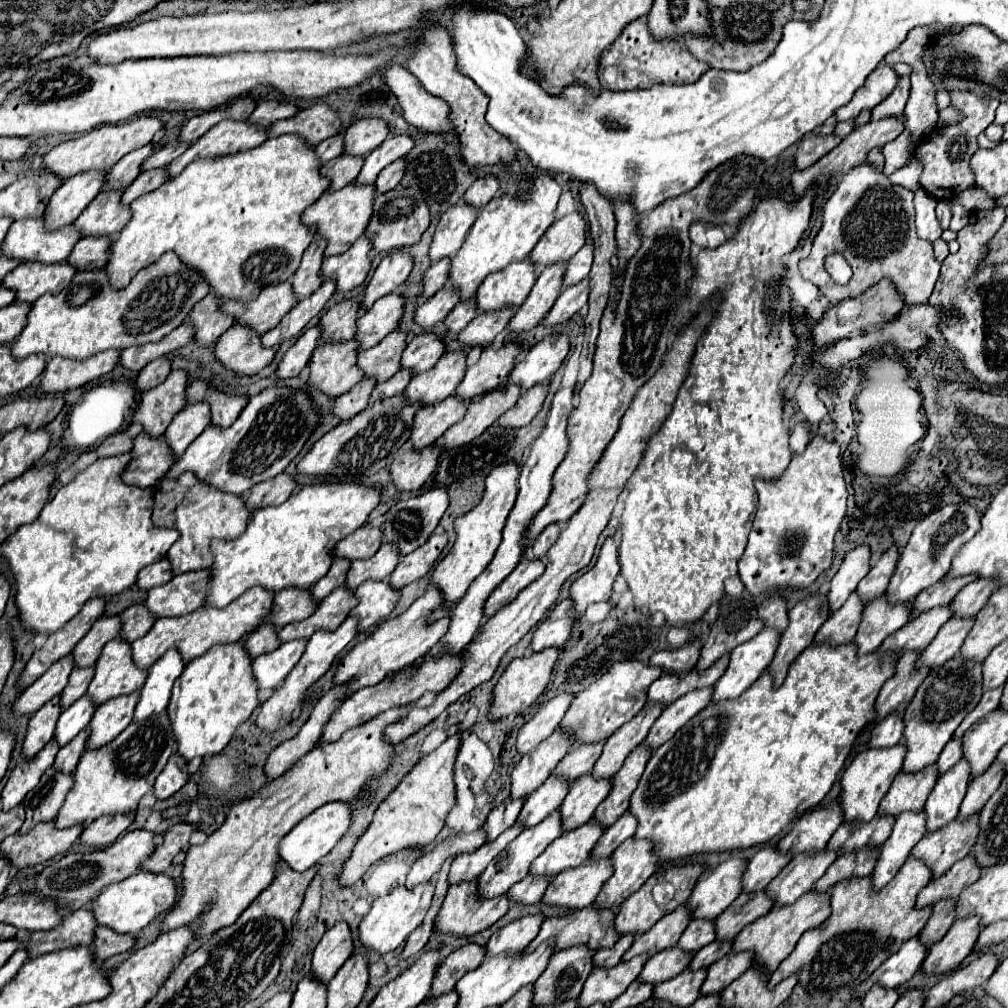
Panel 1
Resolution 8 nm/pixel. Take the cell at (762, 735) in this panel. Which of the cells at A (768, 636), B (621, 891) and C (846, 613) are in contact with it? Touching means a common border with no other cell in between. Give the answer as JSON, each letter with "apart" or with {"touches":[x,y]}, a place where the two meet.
{"A":{"touches":[743,691]},"B":{"touches":[652,847]},"C":{"touches":[832,642]}}

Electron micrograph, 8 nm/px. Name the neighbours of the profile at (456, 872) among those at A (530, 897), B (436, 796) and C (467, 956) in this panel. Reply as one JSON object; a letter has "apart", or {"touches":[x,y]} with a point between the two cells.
{"A":"apart","B":"apart","C":"apart"}

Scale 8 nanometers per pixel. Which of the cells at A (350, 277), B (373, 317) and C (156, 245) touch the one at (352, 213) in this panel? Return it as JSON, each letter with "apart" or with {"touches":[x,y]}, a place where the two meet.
{"A":{"touches":[345,251]},"B":"apart","C":{"touches":[305,209]}}

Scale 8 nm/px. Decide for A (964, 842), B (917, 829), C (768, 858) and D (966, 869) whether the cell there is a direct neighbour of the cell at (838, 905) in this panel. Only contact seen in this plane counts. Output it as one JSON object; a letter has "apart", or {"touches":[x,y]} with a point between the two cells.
{"A":{"touches":[925,864]},"B":{"touches":[889,881]},"C":"apart","D":{"touches":[918,894]}}

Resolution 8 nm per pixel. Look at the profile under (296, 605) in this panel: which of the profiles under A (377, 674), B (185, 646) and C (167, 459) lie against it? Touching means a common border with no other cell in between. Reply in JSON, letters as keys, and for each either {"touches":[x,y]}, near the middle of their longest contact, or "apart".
{"A":"apart","B":{"touches":[271,608]},"C":"apart"}

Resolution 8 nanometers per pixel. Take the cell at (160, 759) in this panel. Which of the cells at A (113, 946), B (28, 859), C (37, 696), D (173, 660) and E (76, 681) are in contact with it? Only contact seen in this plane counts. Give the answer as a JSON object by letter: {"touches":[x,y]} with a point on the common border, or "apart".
{"A":"apart","B":{"touches":[67,827]},"C":"apart","D":{"touches":[150,716]},"E":"apart"}

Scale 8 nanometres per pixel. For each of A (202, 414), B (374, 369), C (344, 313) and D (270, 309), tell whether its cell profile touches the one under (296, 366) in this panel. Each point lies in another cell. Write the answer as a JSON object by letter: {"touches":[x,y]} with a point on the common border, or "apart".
{"A":"apart","B":"apart","C":{"touches":[321,332]},"D":"apart"}

